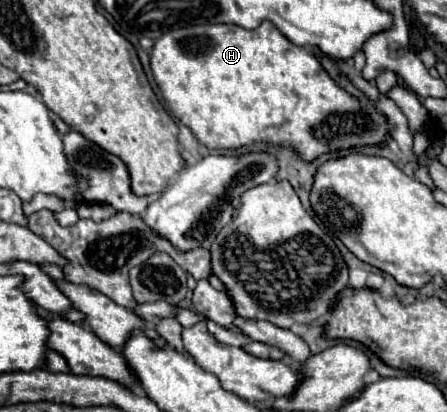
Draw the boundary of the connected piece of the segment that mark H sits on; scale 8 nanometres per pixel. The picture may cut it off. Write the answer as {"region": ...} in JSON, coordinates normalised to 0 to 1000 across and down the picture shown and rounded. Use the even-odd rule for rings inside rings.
{"region":[[[591,51],[577,70],[546,70],[532,61],[425,61],[371,75],[336,129],[345,197],[358,211],[389,284],[398,284],[452,352],[465,362],[537,362],[564,347],[595,347],[609,357],[649,352],[685,396],[729,371],[729,352],[702,333],[707,308],[738,274],[792,274],[810,250],[774,226],[694,133],[680,114],[649,104],[609,51]]]}

